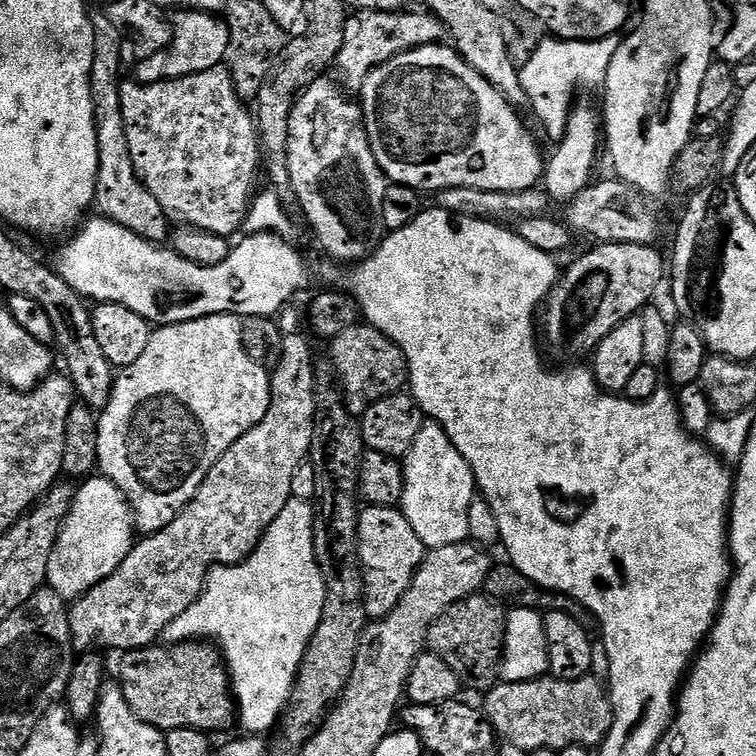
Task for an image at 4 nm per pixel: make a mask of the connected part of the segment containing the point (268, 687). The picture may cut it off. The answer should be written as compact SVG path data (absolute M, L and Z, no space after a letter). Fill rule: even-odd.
M295 498L289 500L288 505L282 510L282 514L278 514L278 518L274 518L271 526L264 531L264 537L260 540L258 547L240 564L217 564L209 572L208 581L204 584L204 591L200 593L200 597L194 602L194 606L190 606L190 610L186 610L186 614L178 614L178 618L174 618L174 622L170 622L170 626L164 631L163 639L168 642L200 642L207 638L218 645L224 662L228 666L228 674L232 681L232 695L238 709L238 724L241 724L245 728L243 731L248 734L268 734L271 728L273 731L279 725L285 708L292 700L292 689L296 686L296 676L300 672L304 655L318 630L318 622L322 622L322 606L326 602L326 586L322 582L322 574L314 554L313 519L314 508L309 501Z

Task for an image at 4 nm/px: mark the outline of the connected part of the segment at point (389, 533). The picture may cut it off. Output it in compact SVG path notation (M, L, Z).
M365 507L360 513L360 565L364 571L364 601L369 621L388 616L410 590L410 582L424 561L424 543L414 534L414 526L406 522L403 511L395 508Z

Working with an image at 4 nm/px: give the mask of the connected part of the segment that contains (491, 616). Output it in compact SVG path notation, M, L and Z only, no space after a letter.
M487 594L467 596L446 610L428 627L427 647L450 670L459 674L461 681L481 694L487 694L501 679L501 660L504 657L504 635L506 634L505 605L491 600Z

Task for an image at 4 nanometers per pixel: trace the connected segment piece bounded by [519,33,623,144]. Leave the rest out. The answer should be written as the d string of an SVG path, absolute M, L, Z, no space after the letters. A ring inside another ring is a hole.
M621 33L598 40L561 40L548 36L519 69L521 86L526 92L529 109L544 126L551 143L557 144L565 136L574 96L580 88L601 87L609 72L610 62L623 40Z

